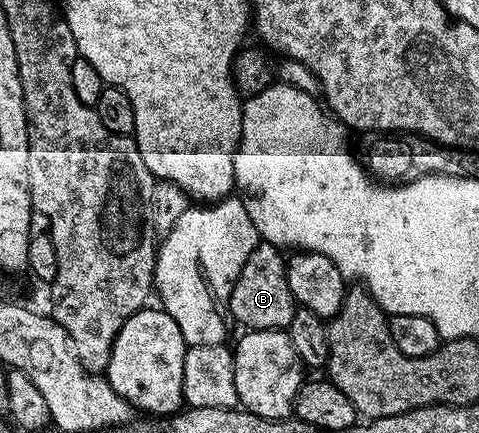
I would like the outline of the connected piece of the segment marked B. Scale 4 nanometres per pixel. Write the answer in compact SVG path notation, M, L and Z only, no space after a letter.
M266 242L256 244L249 258L245 258L245 266L241 266L241 274L231 291L230 319L240 320L244 324L242 327L247 330L257 328L283 330L290 324L296 307L293 294L289 290L284 253L273 244Z

